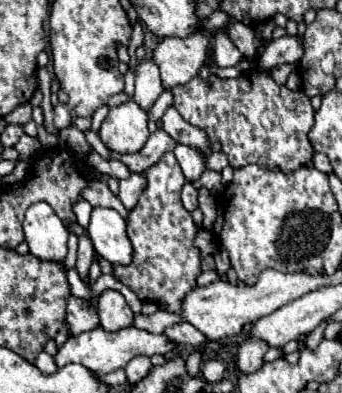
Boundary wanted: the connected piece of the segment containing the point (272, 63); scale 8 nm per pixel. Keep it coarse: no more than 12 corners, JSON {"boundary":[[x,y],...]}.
{"boundary":[[296,36],[266,44],[258,62],[266,70],[294,64],[302,56]]}

